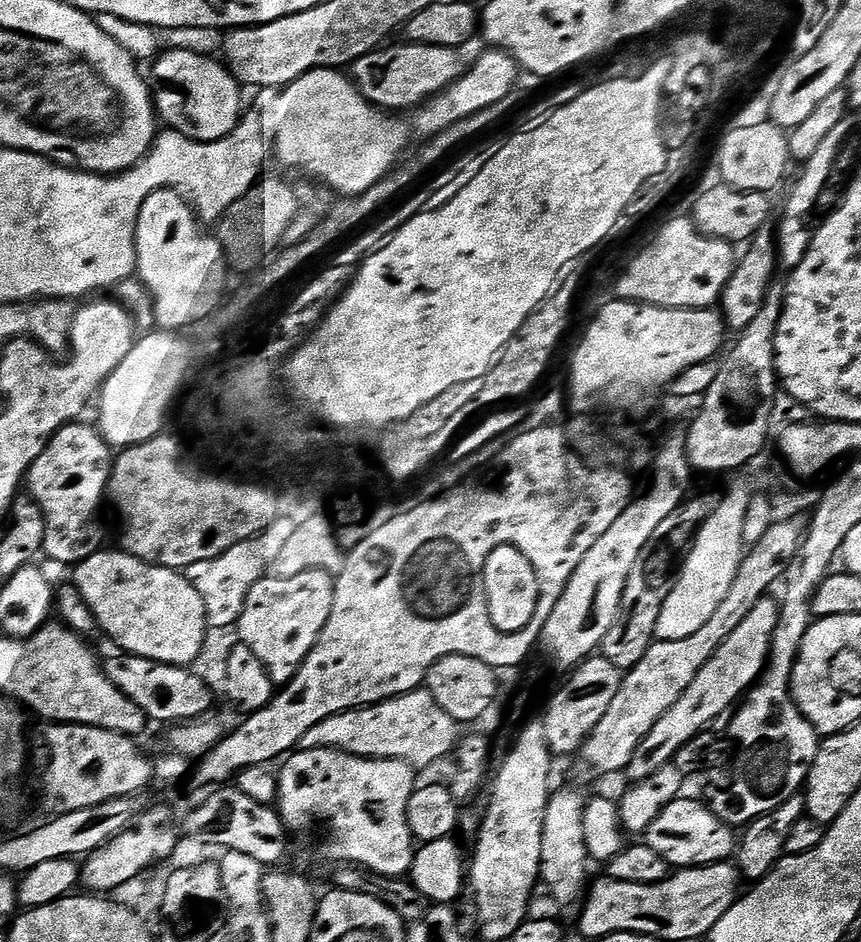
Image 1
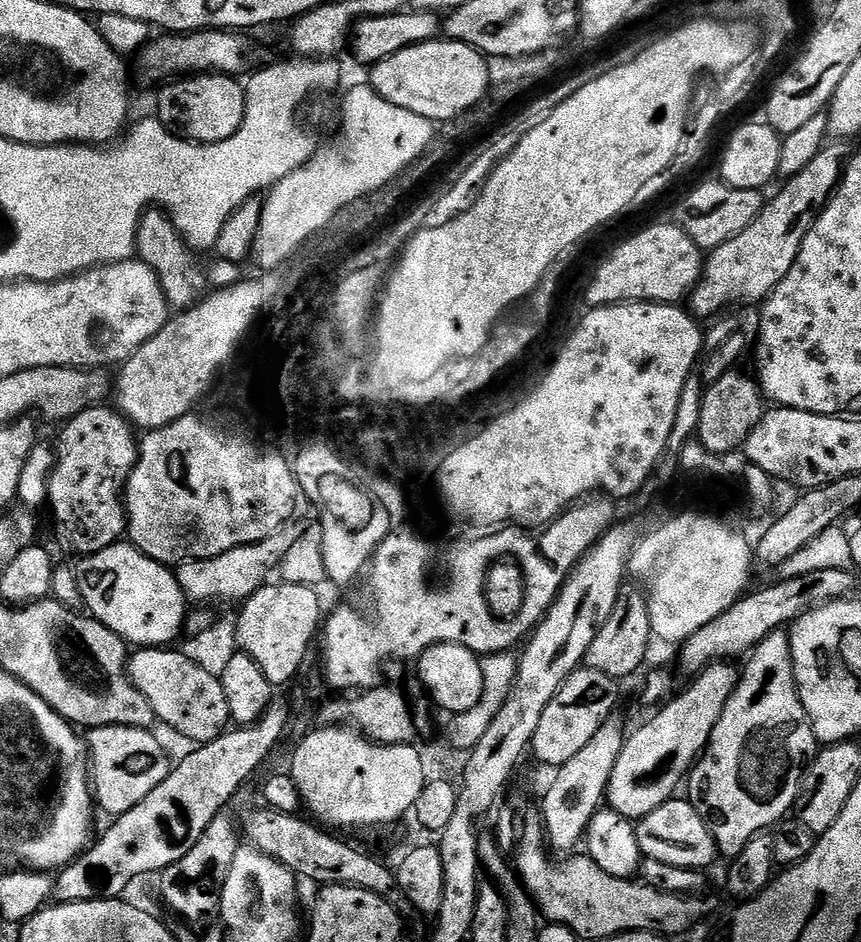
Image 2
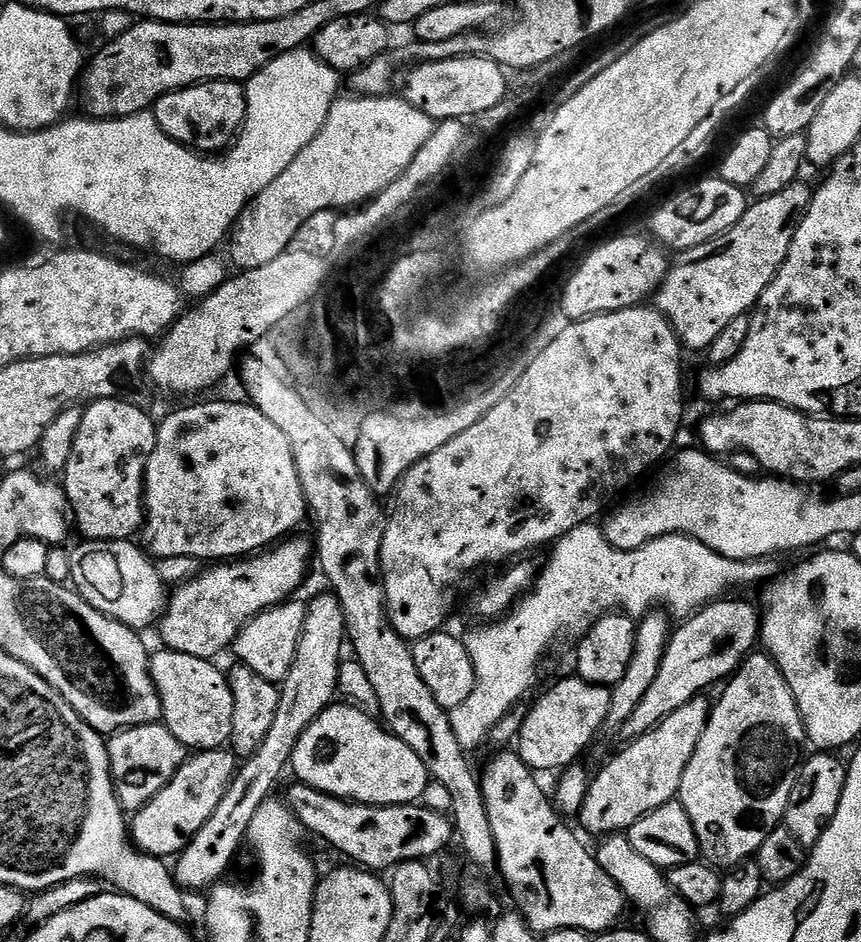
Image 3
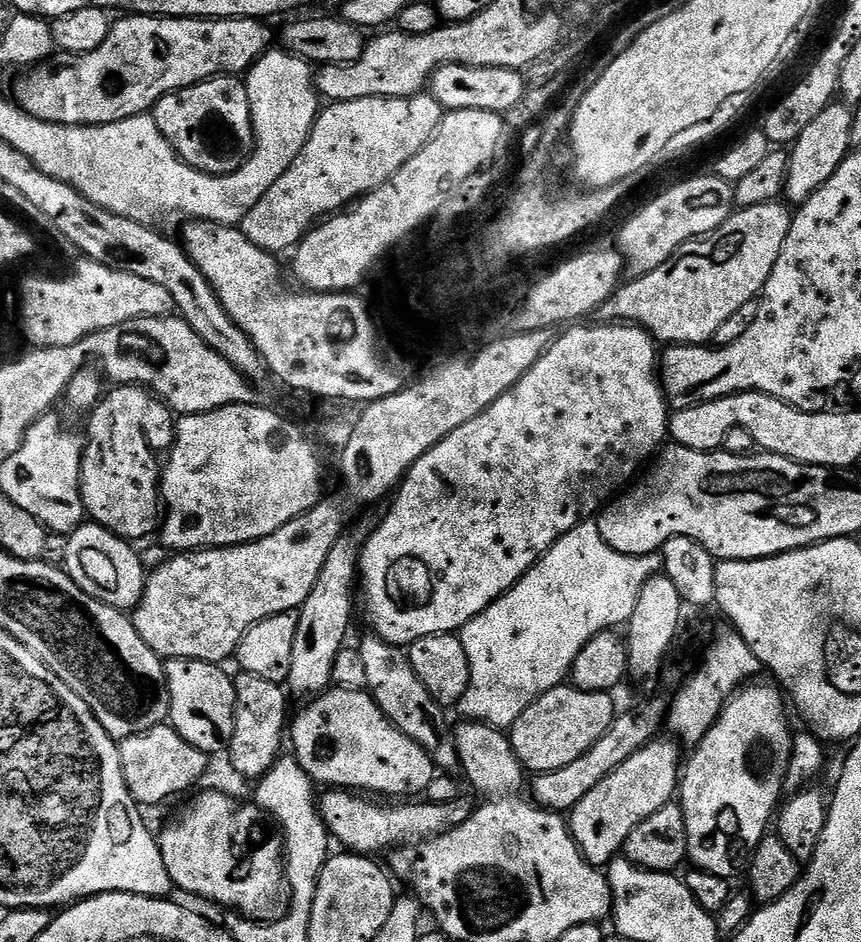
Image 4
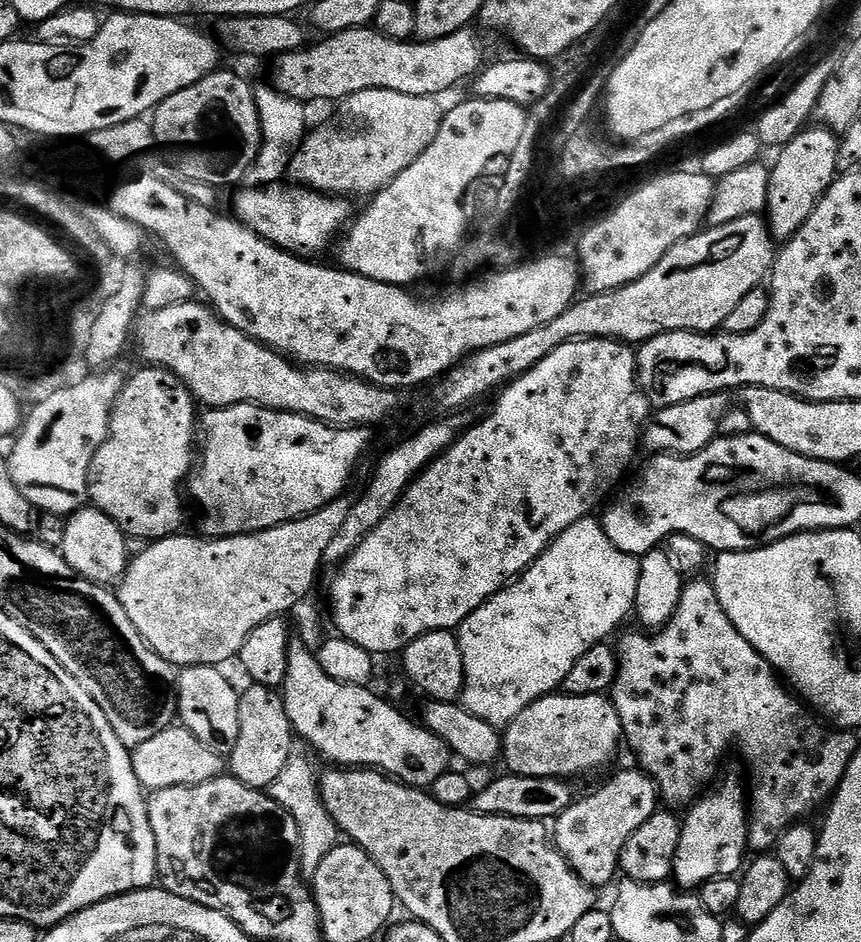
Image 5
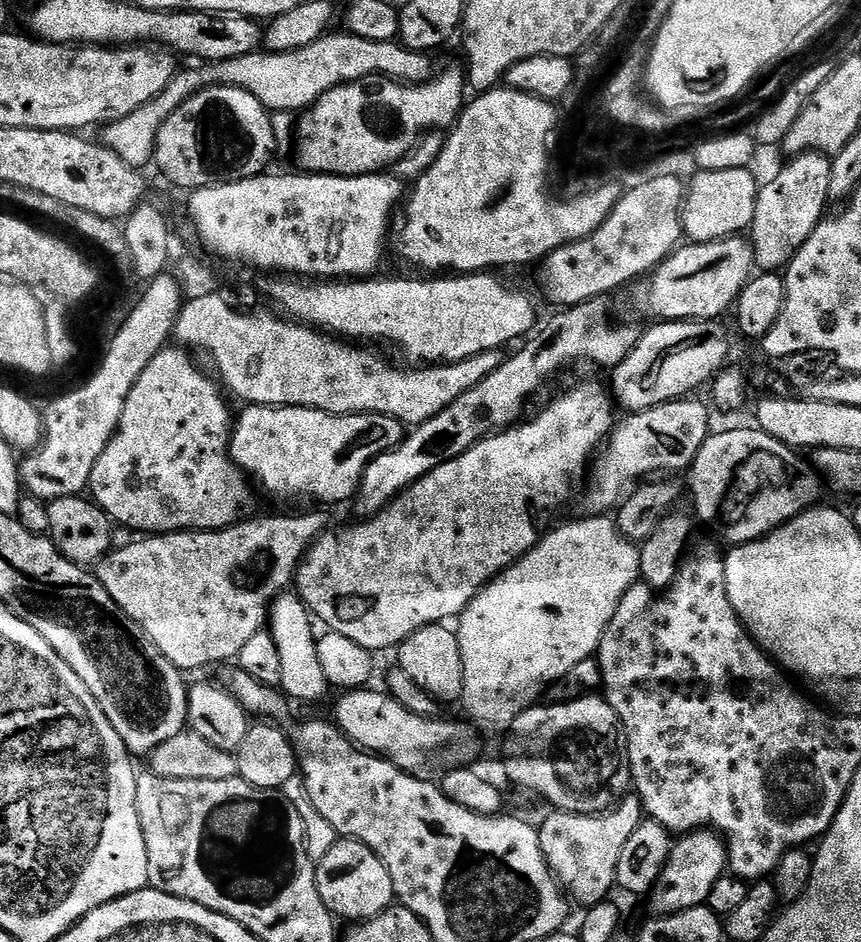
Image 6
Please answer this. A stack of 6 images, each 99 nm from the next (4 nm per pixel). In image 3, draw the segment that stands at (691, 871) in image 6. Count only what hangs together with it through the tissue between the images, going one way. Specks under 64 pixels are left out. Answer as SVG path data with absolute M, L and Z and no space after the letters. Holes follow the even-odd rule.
M753 654L749 656L736 669L734 675L723 685L723 688L724 693L721 694L720 701L717 704L713 703L711 705L702 738L698 738L698 746L694 750L694 754L690 758L686 770L682 774L678 799L686 810L686 814L690 814L690 822L694 826L694 834L700 843L701 857L717 870L731 870L737 864L751 861L762 846L762 842L766 842L766 838L774 829L781 827L784 811L790 802L790 790L794 790L794 782L802 767L802 757L805 755L804 748L806 749L806 737L804 735L804 723L800 717L800 711L796 705L794 694L786 682L782 670L773 662L771 656L767 654Z

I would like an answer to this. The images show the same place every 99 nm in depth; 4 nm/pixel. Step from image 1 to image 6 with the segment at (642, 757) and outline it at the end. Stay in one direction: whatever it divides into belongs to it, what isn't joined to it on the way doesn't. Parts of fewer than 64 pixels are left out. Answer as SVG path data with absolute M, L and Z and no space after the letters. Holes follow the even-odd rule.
M634 794L623 797L611 810L600 813L599 816L579 816L573 812L553 811L552 816L544 820L544 825L539 825L540 850L544 855L544 861L548 869L556 878L556 883L573 901L576 900L583 906L603 904L609 899L608 896L616 888L616 875L618 874L618 857L622 849L626 847L630 834L638 830L638 826L645 819L644 808L640 805L640 799Z

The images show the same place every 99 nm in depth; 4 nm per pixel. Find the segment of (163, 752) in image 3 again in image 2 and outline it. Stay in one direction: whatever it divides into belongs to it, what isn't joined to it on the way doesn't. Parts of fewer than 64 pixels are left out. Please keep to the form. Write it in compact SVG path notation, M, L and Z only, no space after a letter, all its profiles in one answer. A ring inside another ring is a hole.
M126 726L94 728L87 733L90 784L94 789L94 800L99 811L101 808L102 811L109 812L109 817L112 818L126 814L126 810L138 806L138 802L142 802L142 798L146 798L146 794L150 794L154 786L158 786L166 779L170 771L168 752L160 745L160 740L154 733L155 731L147 728L127 728Z

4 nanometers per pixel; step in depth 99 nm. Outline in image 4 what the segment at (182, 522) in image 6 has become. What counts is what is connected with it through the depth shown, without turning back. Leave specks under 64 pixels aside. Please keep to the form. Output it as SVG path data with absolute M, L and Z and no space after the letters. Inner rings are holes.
M116 386L105 391L104 399L92 409L88 420L88 432L84 457L80 467L80 497L84 499L85 513L95 523L101 524L115 536L129 542L144 542L161 531L162 497L160 494L161 461L156 461L156 452L167 453L176 436L174 413L159 396L147 388Z

